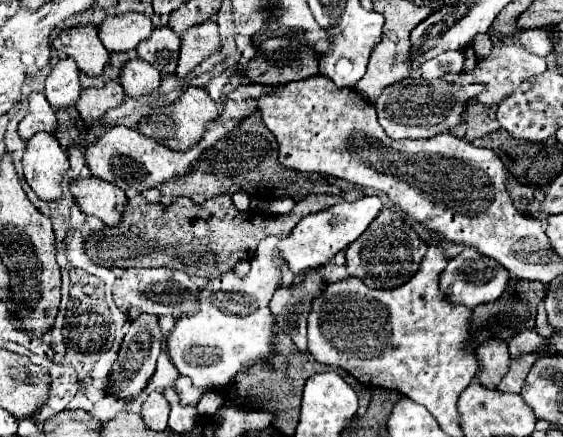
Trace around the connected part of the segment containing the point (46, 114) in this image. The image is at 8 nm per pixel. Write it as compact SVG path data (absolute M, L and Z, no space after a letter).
M31 94L29 96L29 114L19 122L19 136L23 142L29 142L37 132L53 134L57 128L55 110L47 104L45 94Z

